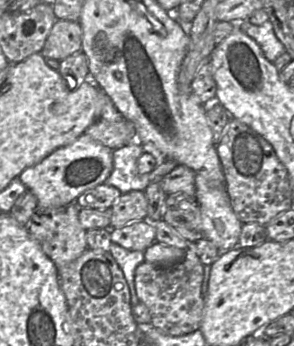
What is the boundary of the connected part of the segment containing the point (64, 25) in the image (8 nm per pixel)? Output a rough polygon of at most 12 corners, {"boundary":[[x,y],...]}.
{"boundary":[[56,20],[41,55],[62,61],[82,51],[79,22]]}

